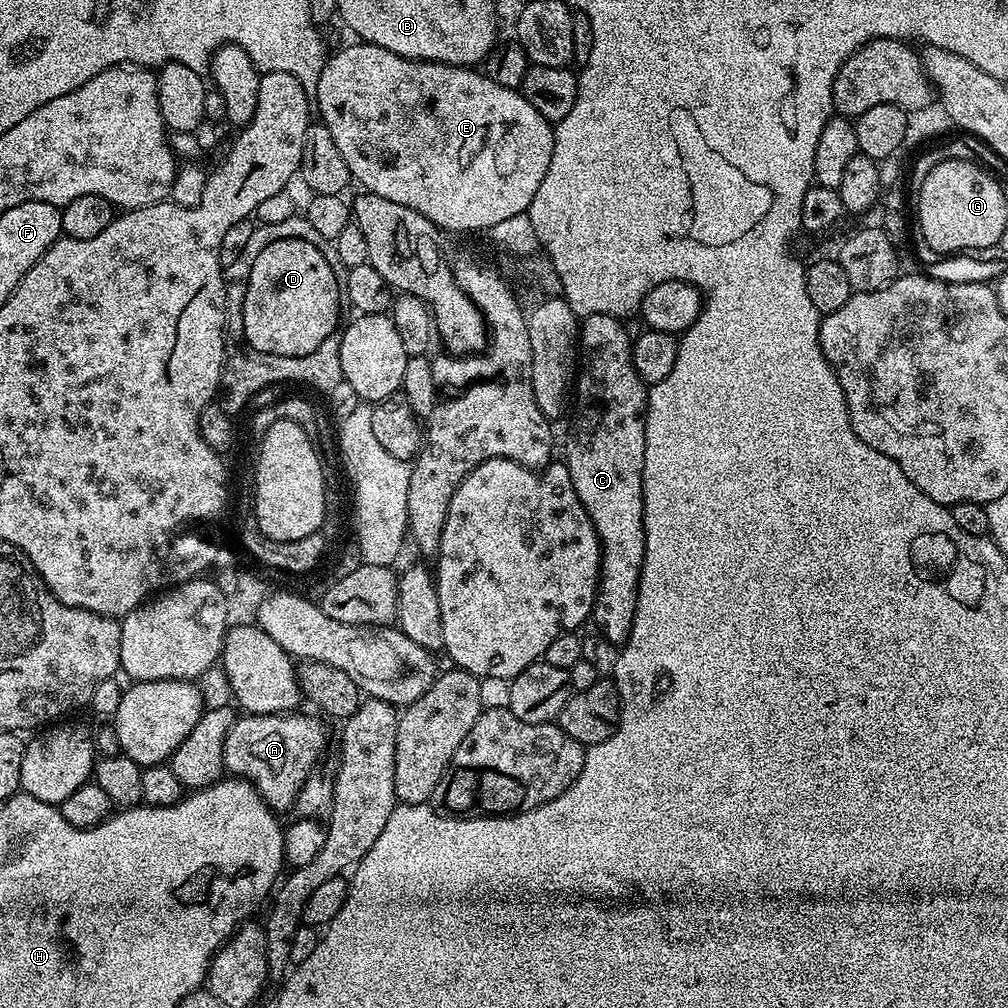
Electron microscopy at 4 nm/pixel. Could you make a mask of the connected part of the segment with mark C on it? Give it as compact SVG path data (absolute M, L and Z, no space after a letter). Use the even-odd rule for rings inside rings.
M602 310L598 314L590 314L583 317L580 324L580 339L578 341L578 375L574 381L574 408L576 413L572 416L572 429L568 432L568 441L564 444L563 463L568 465L570 478L574 482L574 490L590 516L594 524L596 536L600 540L600 579L596 585L596 600L592 603L591 619L596 620L595 631L601 637L605 636L615 646L623 646L627 640L630 630L634 626L634 610L638 602L638 586L640 585L640 571L644 565L644 455L646 454L646 430L644 429L644 418L648 407L648 388L642 378L638 378L638 370L632 365L632 341L628 336L624 324L616 316L611 316L608 310Z

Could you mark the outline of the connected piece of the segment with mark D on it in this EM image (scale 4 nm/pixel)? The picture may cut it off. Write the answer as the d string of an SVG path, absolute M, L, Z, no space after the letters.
M290 239L272 242L270 246L266 246L254 261L254 268L250 270L248 283L243 292L243 339L248 341L254 350L260 350L266 355L310 354L337 331L336 323L339 322L342 313L338 282L335 281L334 272L326 258L310 242Z

